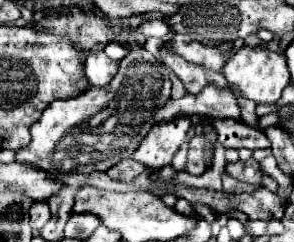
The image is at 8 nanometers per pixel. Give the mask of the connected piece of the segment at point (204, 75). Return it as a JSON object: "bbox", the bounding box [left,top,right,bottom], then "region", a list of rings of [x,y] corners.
{"bbox":[159,47,225,95],"region":[[[167,47],[159,49],[159,57],[183,81],[185,89],[193,95],[199,93],[207,83],[215,83],[219,89],[225,87],[225,77],[221,73],[205,69],[201,65],[193,65],[193,63],[189,63],[187,59],[183,59],[181,55],[177,55],[175,51],[171,51]]]}

